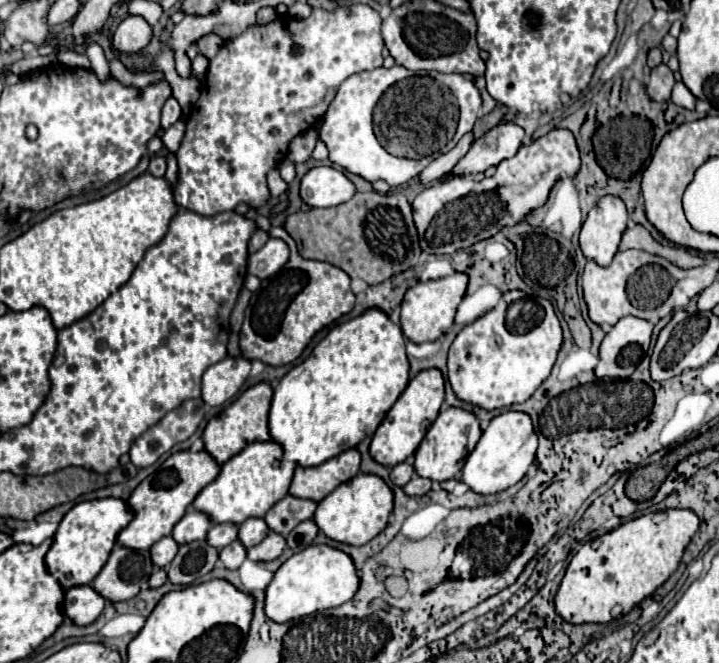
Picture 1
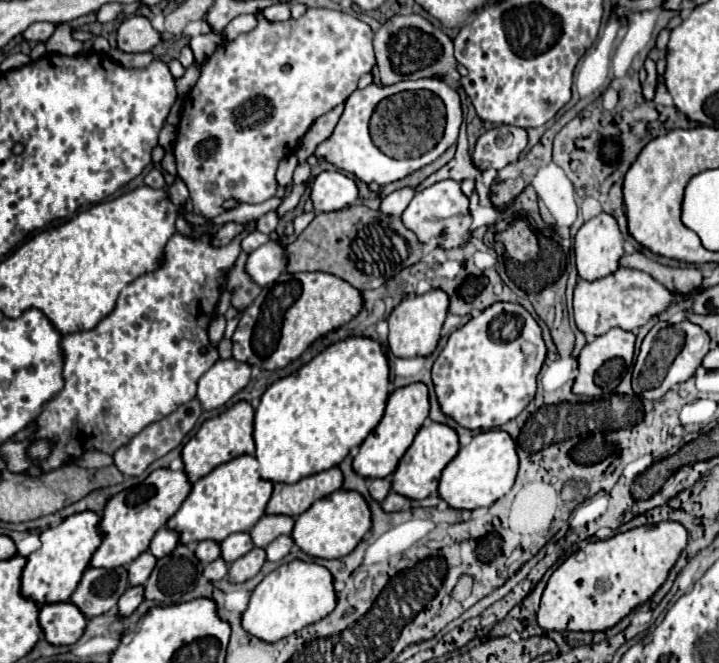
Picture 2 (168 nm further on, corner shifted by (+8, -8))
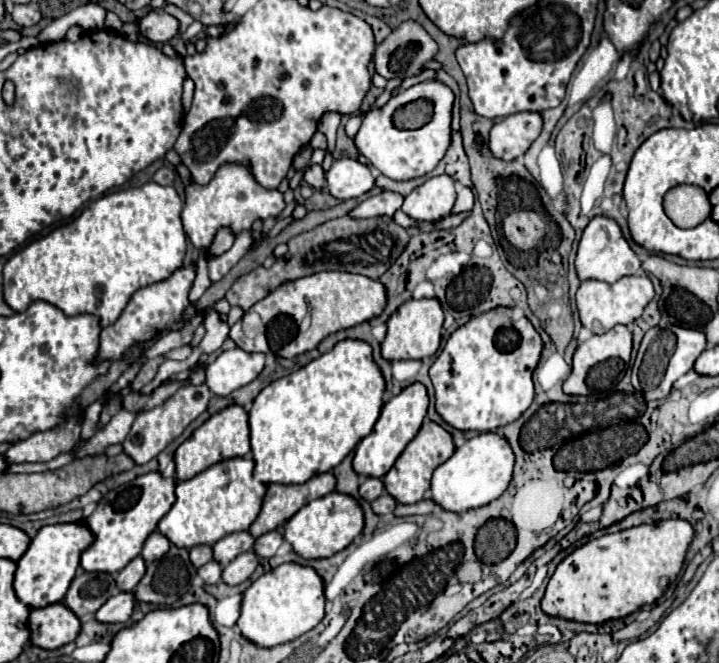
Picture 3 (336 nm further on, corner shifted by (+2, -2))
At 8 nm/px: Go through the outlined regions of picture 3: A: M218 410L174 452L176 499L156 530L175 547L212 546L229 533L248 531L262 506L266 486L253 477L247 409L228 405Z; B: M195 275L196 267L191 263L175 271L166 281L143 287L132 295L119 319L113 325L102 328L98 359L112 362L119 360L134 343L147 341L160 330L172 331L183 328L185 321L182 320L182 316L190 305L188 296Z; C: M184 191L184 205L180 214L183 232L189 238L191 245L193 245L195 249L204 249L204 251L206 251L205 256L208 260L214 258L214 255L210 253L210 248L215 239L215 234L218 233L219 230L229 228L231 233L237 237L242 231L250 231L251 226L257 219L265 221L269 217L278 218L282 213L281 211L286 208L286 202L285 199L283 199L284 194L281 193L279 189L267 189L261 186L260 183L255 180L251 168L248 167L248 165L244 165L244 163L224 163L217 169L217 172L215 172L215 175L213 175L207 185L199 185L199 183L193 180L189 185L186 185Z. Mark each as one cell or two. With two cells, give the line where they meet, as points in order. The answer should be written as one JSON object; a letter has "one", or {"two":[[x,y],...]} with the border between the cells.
{"A":{"two":[[250,456],[234,456],[219,460],[191,478],[176,482]]},"B":"one","C":"one"}

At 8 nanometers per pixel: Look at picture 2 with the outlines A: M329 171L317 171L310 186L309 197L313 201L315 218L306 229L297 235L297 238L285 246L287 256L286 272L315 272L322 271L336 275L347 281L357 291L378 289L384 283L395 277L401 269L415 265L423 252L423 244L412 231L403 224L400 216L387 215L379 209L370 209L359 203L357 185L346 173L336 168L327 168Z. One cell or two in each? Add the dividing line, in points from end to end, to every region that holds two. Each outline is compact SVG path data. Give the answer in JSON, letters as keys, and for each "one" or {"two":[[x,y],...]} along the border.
{"A":{"two":[[358,203],[356,202],[336,210],[315,212]]}}

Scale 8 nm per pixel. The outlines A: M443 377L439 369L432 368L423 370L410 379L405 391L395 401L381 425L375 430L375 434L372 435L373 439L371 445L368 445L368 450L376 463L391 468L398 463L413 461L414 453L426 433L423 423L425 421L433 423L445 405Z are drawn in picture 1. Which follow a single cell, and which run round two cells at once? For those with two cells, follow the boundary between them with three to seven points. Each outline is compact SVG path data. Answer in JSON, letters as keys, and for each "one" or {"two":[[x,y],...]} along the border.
{"A":"one"}

